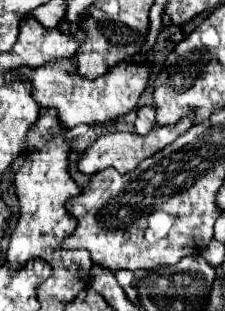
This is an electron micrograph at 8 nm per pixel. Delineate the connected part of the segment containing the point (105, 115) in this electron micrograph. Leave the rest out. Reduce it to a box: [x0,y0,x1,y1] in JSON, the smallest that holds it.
[21,57,155,127]

